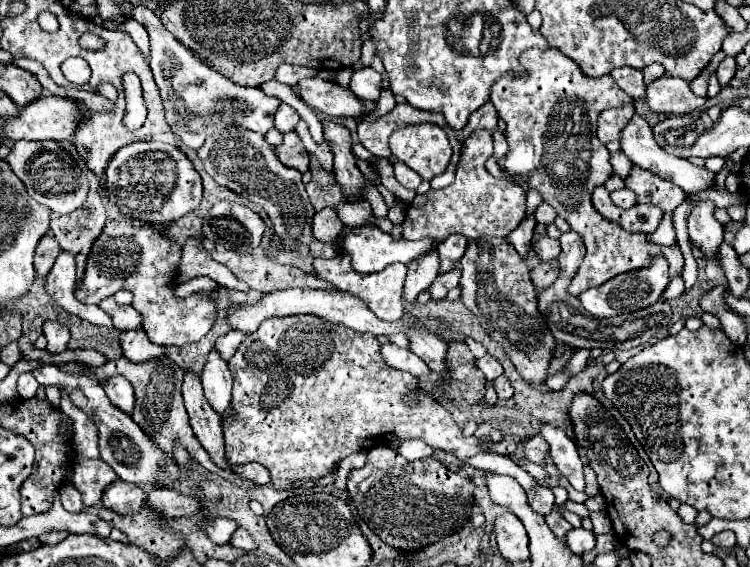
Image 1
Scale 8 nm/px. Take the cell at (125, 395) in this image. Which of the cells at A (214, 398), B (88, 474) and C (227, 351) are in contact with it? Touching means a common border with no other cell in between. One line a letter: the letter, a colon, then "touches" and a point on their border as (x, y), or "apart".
A: apart
B: apart
C: apart

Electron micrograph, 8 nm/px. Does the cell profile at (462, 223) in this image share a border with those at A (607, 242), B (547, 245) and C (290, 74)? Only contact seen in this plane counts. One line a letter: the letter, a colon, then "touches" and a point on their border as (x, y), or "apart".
A: touches (517, 186)
B: apart
C: apart

